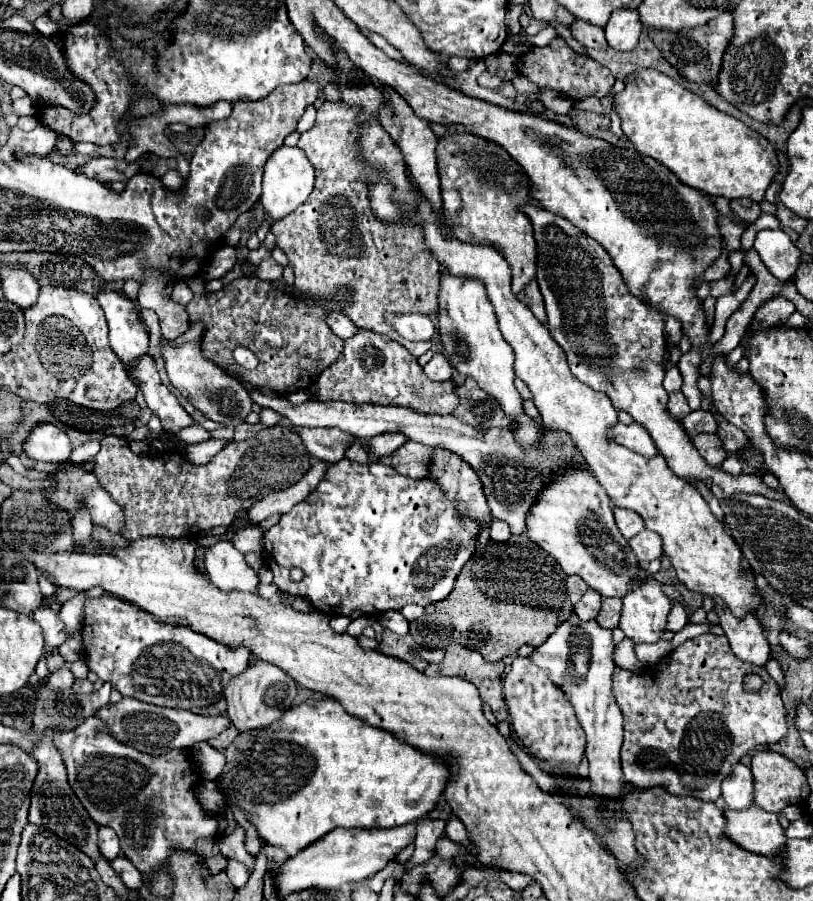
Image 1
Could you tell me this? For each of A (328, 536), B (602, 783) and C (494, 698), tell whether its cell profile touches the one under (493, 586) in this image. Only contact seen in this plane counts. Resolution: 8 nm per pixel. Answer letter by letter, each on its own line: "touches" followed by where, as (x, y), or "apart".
A: touches (455, 579)
B: touches (555, 629)
C: touches (473, 649)

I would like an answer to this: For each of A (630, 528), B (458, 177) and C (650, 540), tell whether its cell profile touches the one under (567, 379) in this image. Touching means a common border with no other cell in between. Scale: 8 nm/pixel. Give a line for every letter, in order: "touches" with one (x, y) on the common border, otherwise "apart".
A: touches (634, 511)
B: touches (481, 243)
C: touches (658, 535)

